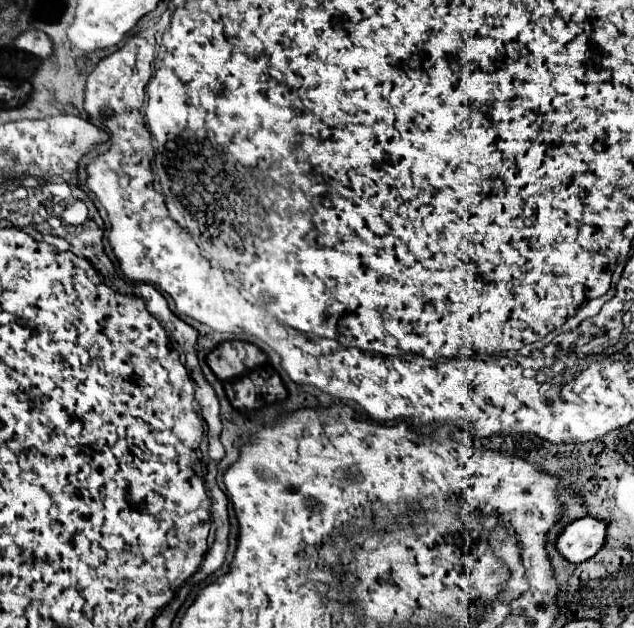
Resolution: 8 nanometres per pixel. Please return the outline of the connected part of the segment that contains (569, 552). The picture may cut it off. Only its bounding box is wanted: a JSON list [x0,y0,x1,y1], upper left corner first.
[558,517,608,563]

